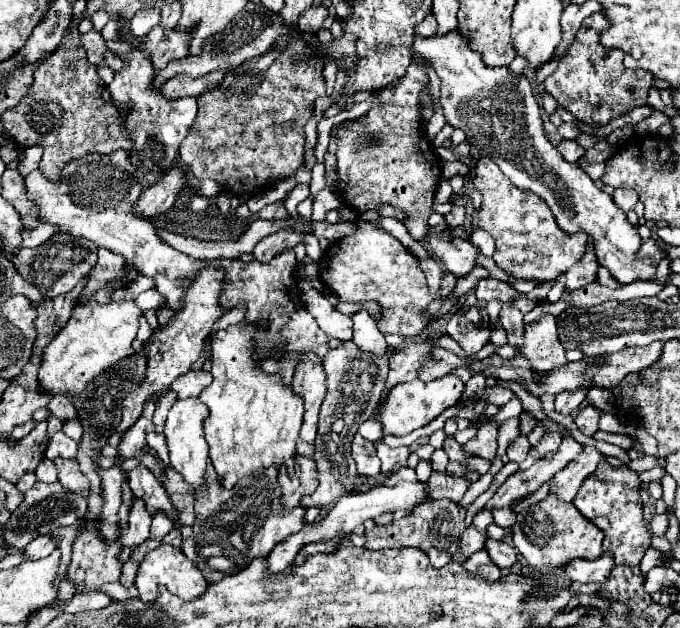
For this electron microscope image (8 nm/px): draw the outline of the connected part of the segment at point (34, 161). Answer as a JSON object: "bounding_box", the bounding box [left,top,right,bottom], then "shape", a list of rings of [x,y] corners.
{"bounding_box":[17,147,43,177],"shape":[[[27,147],[25,153],[23,153],[23,159],[19,161],[17,171],[25,177],[25,175],[31,173],[33,169],[37,169],[37,167],[39,167],[39,161],[41,161],[41,153],[43,153],[41,147]]]}

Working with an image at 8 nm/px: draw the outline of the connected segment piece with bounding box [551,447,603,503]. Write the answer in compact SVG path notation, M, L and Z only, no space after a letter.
M585 447L577 459L573 459L563 471L559 471L551 479L551 493L559 495L559 499L563 499L565 503L571 503L575 499L583 479L595 471L595 467L601 459L603 459L603 455L595 447Z

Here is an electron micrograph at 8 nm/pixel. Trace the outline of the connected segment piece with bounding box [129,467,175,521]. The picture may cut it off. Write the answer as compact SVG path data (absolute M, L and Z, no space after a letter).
M145 467L131 469L129 487L135 497L145 501L145 507L153 517L155 517L155 513L163 511L163 513L167 513L167 517L171 521L175 521L175 507L173 507L169 495L165 493L165 489L161 487L161 483L155 479L155 475L151 475L149 469L145 469Z

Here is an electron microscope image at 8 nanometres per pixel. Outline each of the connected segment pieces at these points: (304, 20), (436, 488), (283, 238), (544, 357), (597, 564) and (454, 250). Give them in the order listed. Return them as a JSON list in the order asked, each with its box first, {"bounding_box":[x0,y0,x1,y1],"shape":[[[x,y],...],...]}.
[{"bounding_box":[299,5,327,33],"shape":[[[323,5],[319,7],[309,7],[307,11],[303,11],[303,15],[299,17],[299,31],[301,33],[317,33],[323,27],[323,21],[327,19],[327,9]]]},{"bounding_box":[429,473,471,503],"shape":[[[431,473],[429,483],[429,499],[451,499],[455,503],[467,493],[471,481],[465,477],[451,477],[447,473]]]},{"bounding_box":[253,229,301,263],"shape":[[[287,229],[287,231],[277,231],[277,233],[271,233],[267,237],[263,237],[257,245],[255,245],[255,251],[253,251],[253,257],[261,263],[267,263],[271,261],[277,253],[281,253],[283,249],[287,247],[295,247],[297,243],[301,243],[301,235],[295,233],[293,229]]]},{"bounding_box":[521,313,565,379],"shape":[[[543,313],[543,319],[525,323],[521,353],[531,361],[535,379],[541,379],[551,369],[565,365],[565,349],[557,339],[557,317]]]},{"bounding_box":[565,551,613,583],"shape":[[[605,551],[597,561],[583,561],[575,559],[565,567],[565,577],[571,581],[581,581],[581,583],[603,583],[607,581],[607,575],[611,573],[613,563],[611,551]]]},{"bounding_box":[425,229,481,277],"shape":[[[433,229],[429,231],[429,243],[425,249],[441,259],[443,267],[453,273],[455,277],[465,277],[477,267],[477,257],[481,253],[479,247],[465,239],[449,239],[443,233],[435,233]]]}]

